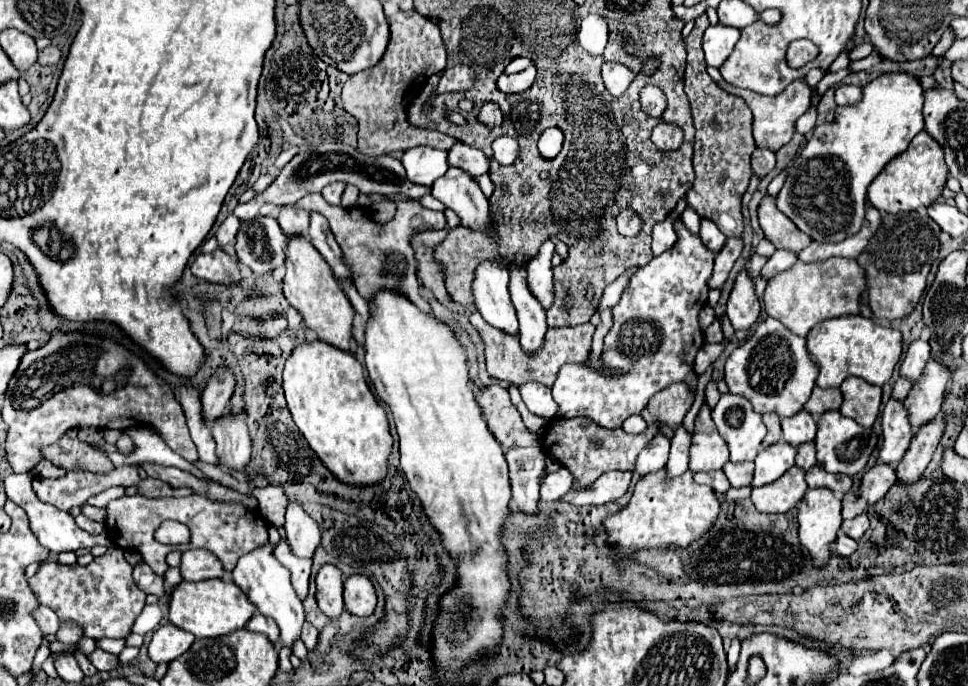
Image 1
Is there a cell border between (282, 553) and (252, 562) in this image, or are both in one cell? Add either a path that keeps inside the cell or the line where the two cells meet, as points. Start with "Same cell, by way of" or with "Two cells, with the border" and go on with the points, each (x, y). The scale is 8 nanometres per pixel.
Two cells, with the border (274, 550), (274, 556), (284, 568), (288, 569), (291, 585), (299, 599), (302, 600)

